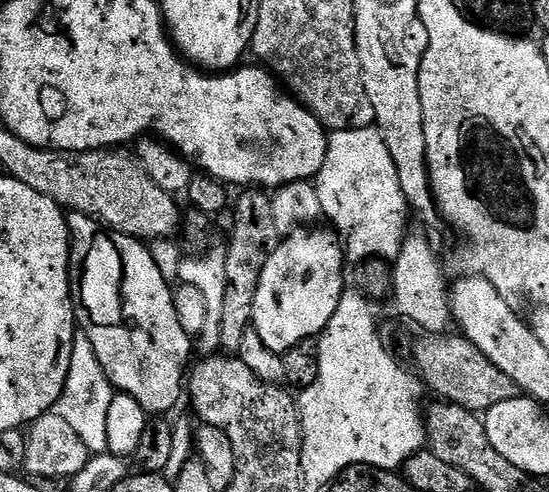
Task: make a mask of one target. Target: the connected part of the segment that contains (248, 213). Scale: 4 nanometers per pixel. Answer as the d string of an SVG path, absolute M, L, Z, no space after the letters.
M250 187L239 193L242 194L240 194L239 197L236 197L236 200L232 205L232 213L234 209L234 230L230 233L230 246L225 246L224 249L226 254L226 290L224 291L224 311L219 313L216 318L220 323L220 331L218 332L218 336L216 338L217 344L222 344L223 347L226 348L223 350L230 355L237 354L240 343L244 343L244 335L250 330L250 328L252 328L252 322L254 320L254 304L256 303L256 287L260 287L260 275L264 275L264 263L268 263L270 254L274 252L274 249L278 246L278 242L280 240L280 235L276 231L276 222L274 216L272 216L272 203L270 202L271 194L258 187Z

